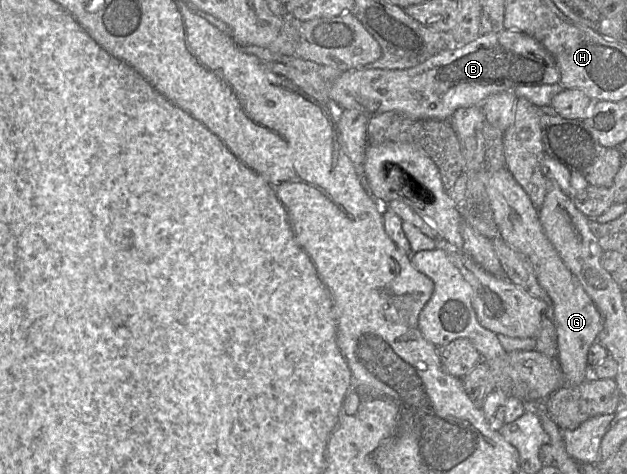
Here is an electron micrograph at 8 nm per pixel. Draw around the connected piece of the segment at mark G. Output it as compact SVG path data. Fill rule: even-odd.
M503 168L491 175L487 175L485 186L495 223L500 231L500 237L529 260L540 286L546 291L550 298L554 308L554 323L557 333L557 359L566 385L577 386L588 377L588 351L590 346L598 340L599 334L603 329L603 317L577 277L568 269L555 247L547 238L539 220L538 209L533 205L526 192L515 180L511 172L507 168Z

